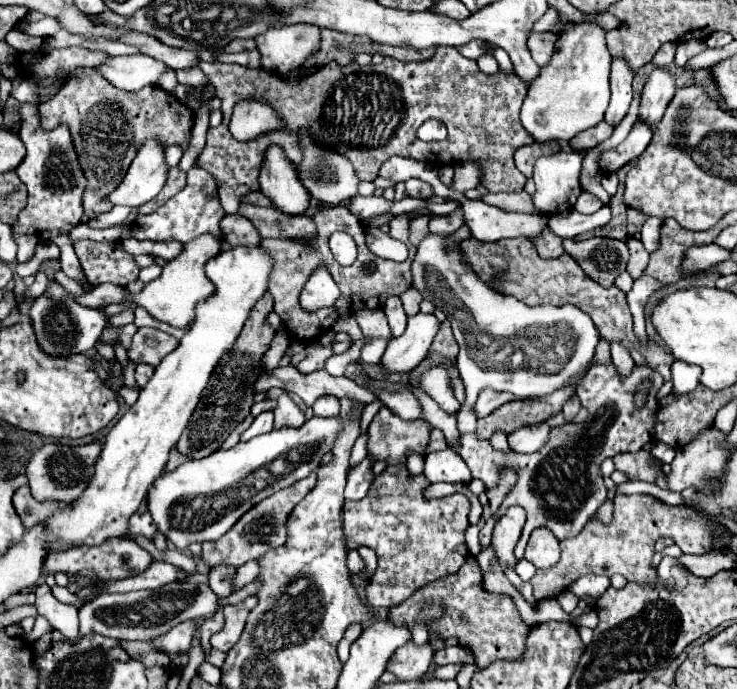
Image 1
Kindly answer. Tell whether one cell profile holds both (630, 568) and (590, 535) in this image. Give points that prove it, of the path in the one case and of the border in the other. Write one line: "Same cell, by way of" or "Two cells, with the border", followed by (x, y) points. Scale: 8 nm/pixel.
Same cell, by way of (608, 554)

